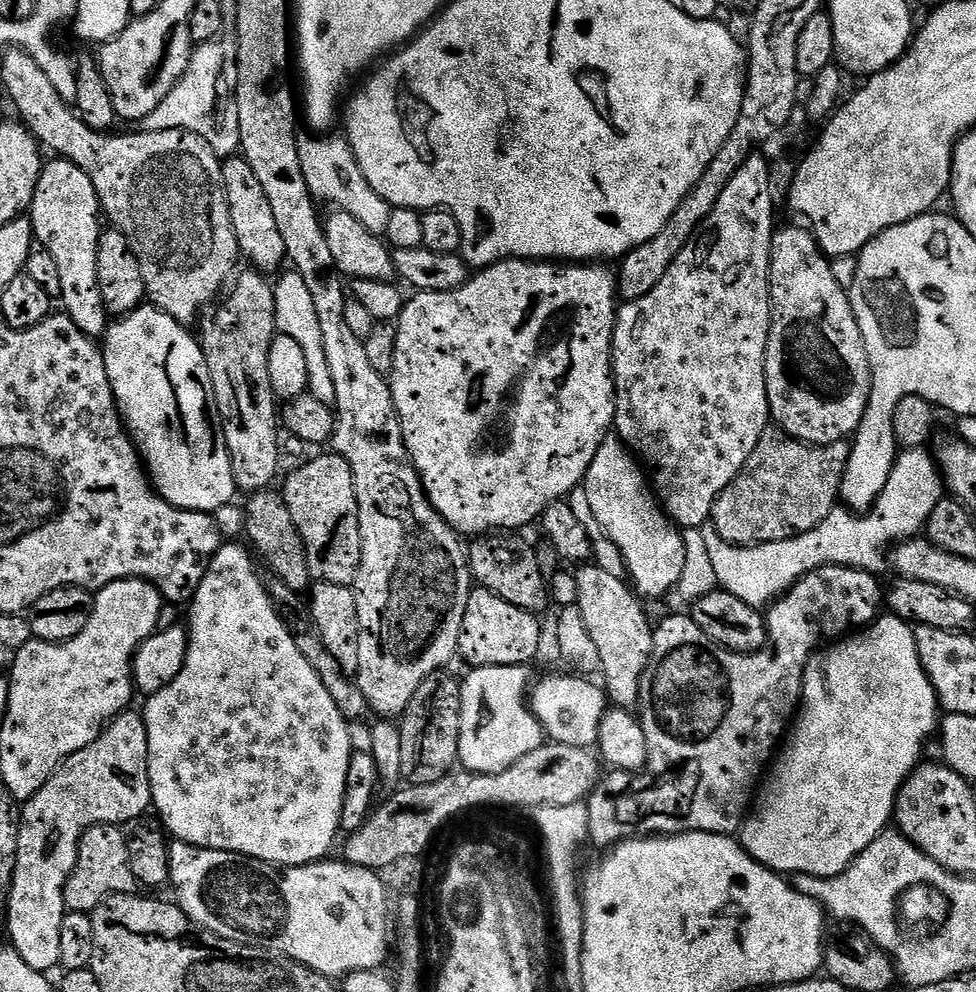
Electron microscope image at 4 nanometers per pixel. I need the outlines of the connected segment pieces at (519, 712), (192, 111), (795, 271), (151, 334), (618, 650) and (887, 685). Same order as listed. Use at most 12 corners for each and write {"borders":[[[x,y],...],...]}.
{"borders":[[[525,665],[460,685],[459,763],[498,774],[546,742]],[[232,34],[196,44],[143,131],[240,152]],[[807,227],[772,233],[766,394],[805,444],[872,389],[849,293]],[[162,309],[109,323],[116,409],[156,493],[215,513],[227,461],[199,339]],[[577,567],[586,622],[615,707],[635,709],[654,624],[627,579]],[[909,621],[817,651],[738,833],[842,874],[937,731]]]}

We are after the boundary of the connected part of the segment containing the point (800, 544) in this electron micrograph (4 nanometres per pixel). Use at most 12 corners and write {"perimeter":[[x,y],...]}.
{"perimeter":[[933,453],[895,457],[863,514],[728,544],[702,531],[719,587],[764,610],[827,564],[879,573],[942,498]]}

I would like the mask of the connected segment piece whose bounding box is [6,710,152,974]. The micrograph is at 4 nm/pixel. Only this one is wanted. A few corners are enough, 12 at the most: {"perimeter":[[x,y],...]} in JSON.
{"perimeter":[[139,711],[23,801],[8,936],[51,973],[95,824],[152,808]]}

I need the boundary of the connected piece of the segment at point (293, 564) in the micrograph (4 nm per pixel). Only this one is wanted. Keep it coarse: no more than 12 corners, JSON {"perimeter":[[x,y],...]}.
{"perimeter":[[251,493],[244,528],[261,561],[290,590],[313,578],[283,495]]}

